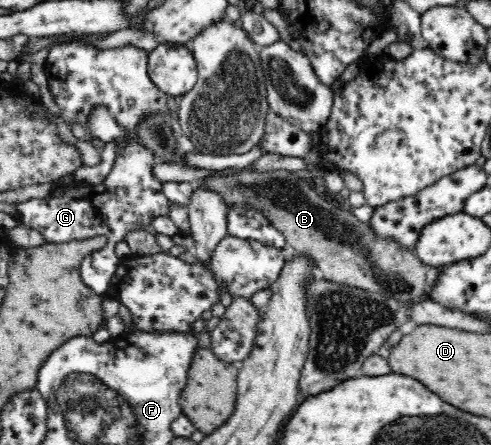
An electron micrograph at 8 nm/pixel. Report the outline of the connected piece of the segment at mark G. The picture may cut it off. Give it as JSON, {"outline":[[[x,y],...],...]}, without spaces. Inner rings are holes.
{"outline":[[[98,105],[90,111],[88,119],[90,133],[104,143],[119,142],[128,139],[130,144],[116,152],[116,160],[102,184],[90,190],[86,183],[73,183],[69,186],[56,186],[50,196],[32,198],[17,204],[17,214],[28,228],[34,228],[42,234],[46,242],[70,242],[83,240],[94,236],[105,236],[107,246],[89,255],[81,264],[80,275],[82,282],[98,294],[110,291],[110,280],[116,272],[120,259],[115,255],[118,242],[132,229],[149,226],[155,216],[166,215],[171,202],[163,195],[160,181],[156,181],[152,167],[156,163],[155,157],[136,138],[125,132],[118,125],[116,118],[110,114],[104,105]],[[135,138],[135,140],[133,140]],[[102,218],[106,220],[102,220]]]}

